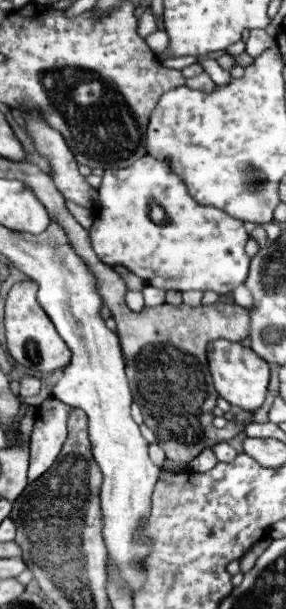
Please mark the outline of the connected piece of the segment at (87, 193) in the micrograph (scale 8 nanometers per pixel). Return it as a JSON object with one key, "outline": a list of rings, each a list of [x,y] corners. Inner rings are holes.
{"outline":[[[28,112],[26,114],[26,128],[34,140],[36,150],[50,162],[52,170],[54,170],[54,184],[60,190],[60,194],[66,200],[72,200],[78,206],[84,206],[88,210],[96,210],[98,208],[98,190],[94,190],[90,184],[86,184],[86,178],[78,172],[78,166],[74,162],[74,156],[70,154],[64,138],[60,134],[56,134],[56,130],[50,130],[50,126],[46,126],[46,122],[42,122],[42,116],[38,112]]]}

